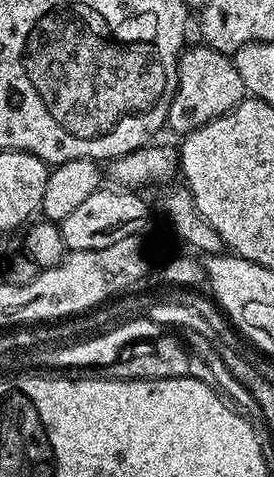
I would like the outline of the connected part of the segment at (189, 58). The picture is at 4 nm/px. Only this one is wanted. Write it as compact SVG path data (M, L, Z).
M198 42L195 48L187 47L178 58L178 85L166 124L177 134L195 132L200 126L232 111L247 96L244 78L240 78L233 59L227 53Z

